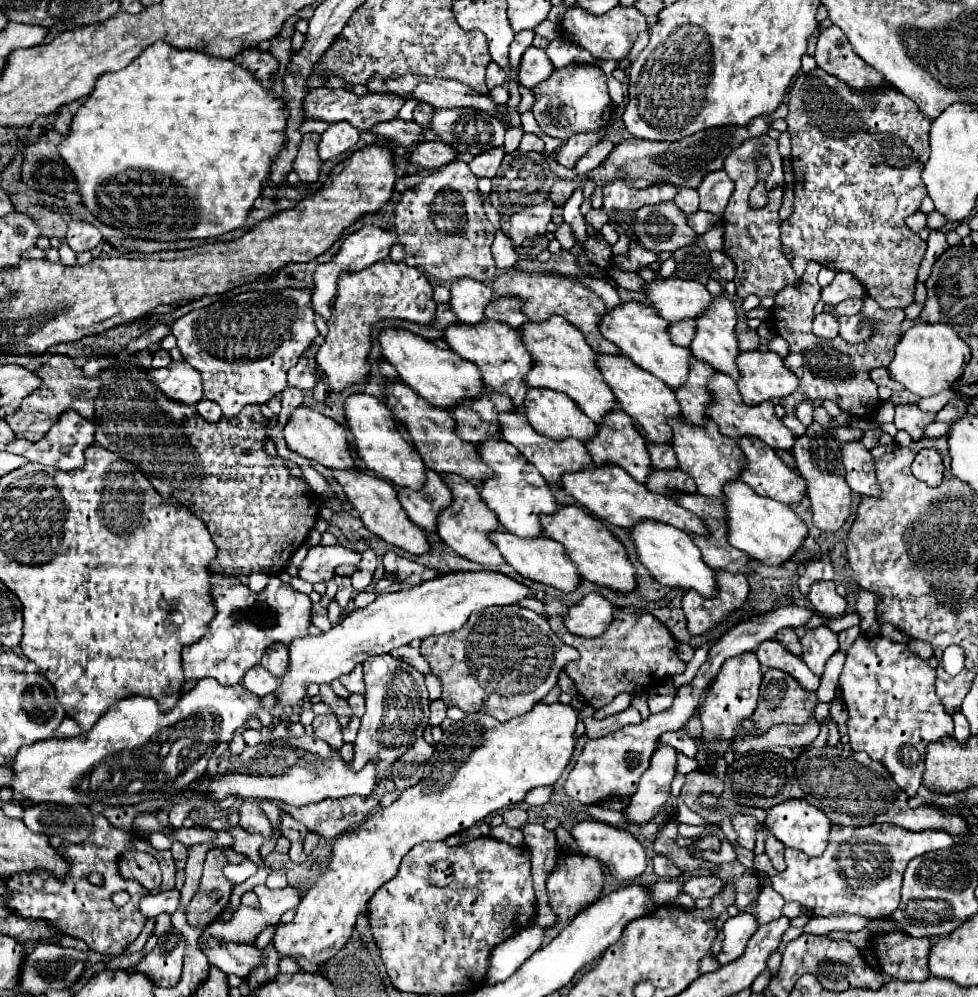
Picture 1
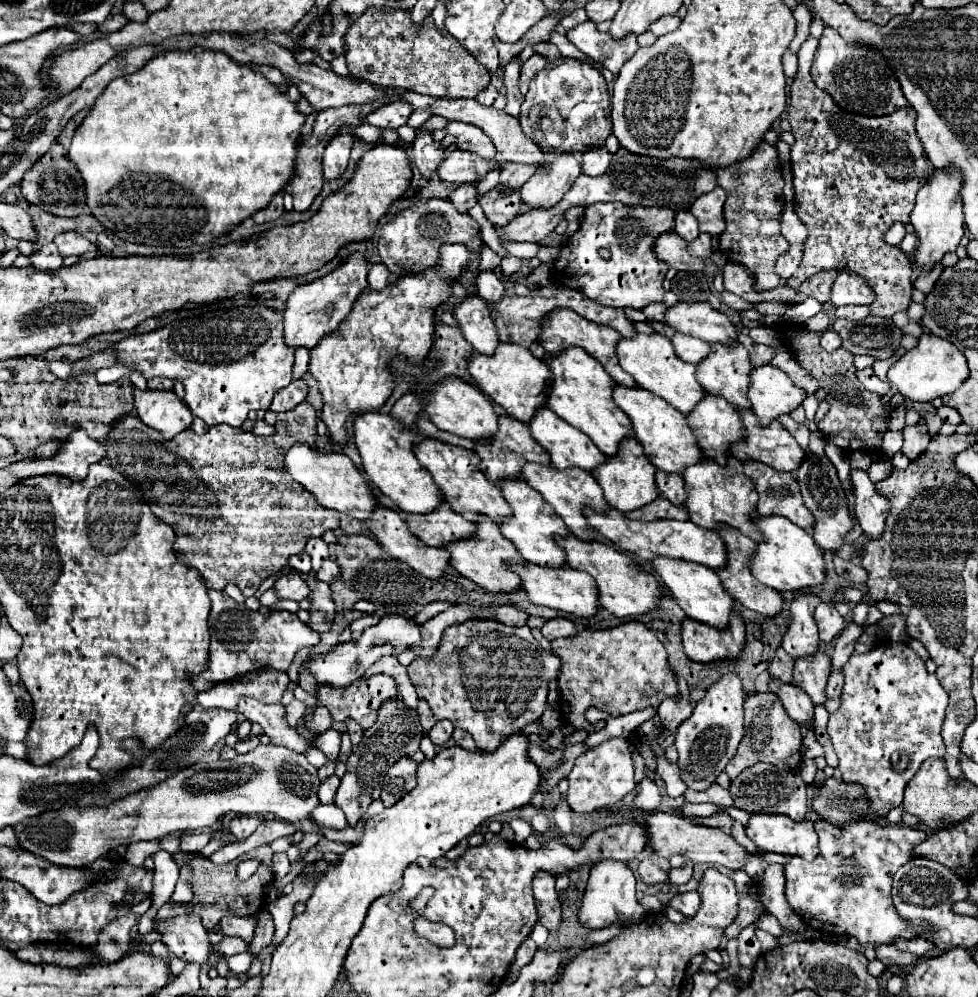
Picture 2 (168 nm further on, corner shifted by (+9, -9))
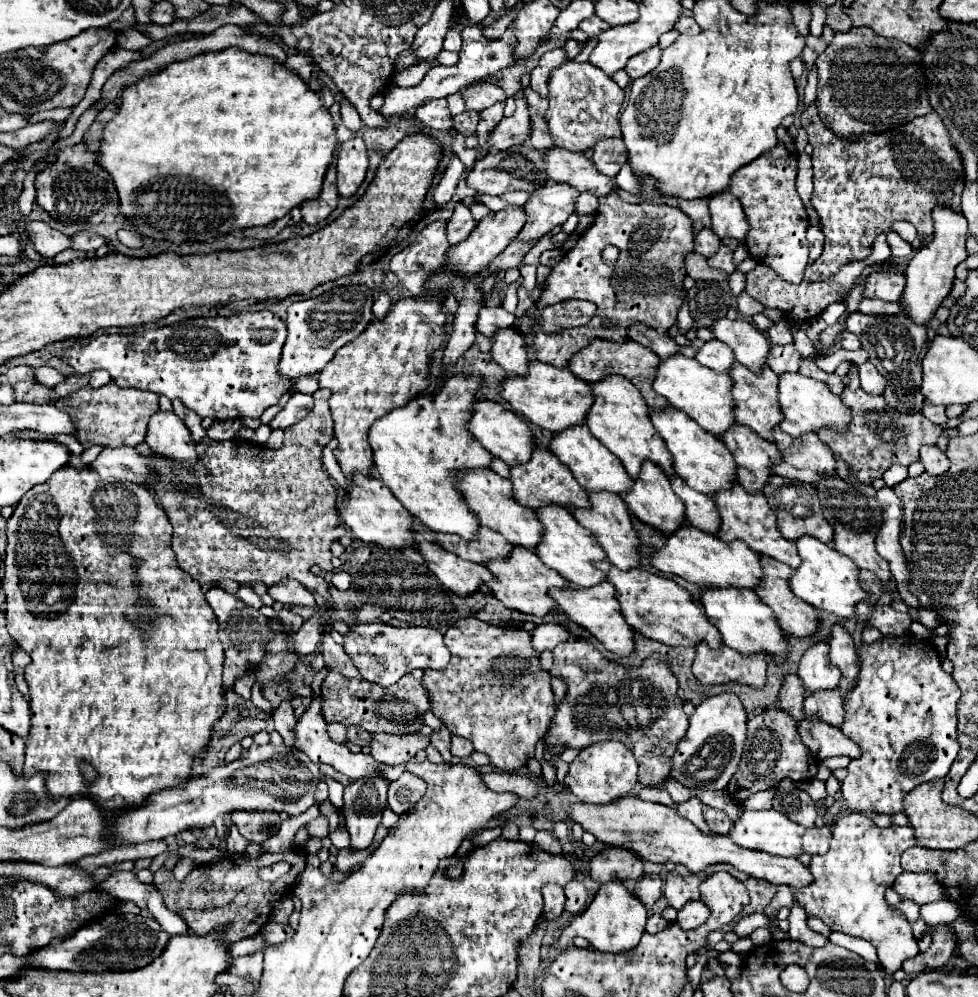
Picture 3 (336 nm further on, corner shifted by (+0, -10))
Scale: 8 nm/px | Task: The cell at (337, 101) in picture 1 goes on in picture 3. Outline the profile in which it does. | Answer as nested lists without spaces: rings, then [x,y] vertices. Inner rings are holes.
[[[446,98],[430,100],[428,104],[420,106],[416,112],[416,120],[434,130],[452,130],[452,112],[448,110]]]

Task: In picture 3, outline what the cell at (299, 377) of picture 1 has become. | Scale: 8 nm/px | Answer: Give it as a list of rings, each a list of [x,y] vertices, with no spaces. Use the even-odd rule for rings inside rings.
[[[296,392],[296,394],[288,400],[288,404],[272,418],[272,422],[270,422],[268,426],[270,426],[272,430],[276,430],[276,428],[286,430],[286,428],[290,428],[292,424],[300,422],[300,420],[312,410],[312,404],[314,404],[314,398],[312,398],[310,394],[300,394],[300,392]]]

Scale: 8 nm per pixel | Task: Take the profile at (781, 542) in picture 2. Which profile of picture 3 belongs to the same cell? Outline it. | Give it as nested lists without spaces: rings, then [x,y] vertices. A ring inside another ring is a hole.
[[[812,536],[798,538],[796,546],[798,546],[798,554],[802,558],[802,564],[800,564],[800,568],[794,570],[794,574],[790,578],[792,592],[798,598],[802,598],[804,602],[812,604],[814,608],[836,614],[840,620],[852,618],[856,604],[868,600],[868,596],[870,596],[860,586],[860,578],[858,578],[860,568],[856,568],[856,564],[852,564],[852,560],[848,560],[846,556],[842,556],[828,544],[820,544],[820,540],[816,540]]]

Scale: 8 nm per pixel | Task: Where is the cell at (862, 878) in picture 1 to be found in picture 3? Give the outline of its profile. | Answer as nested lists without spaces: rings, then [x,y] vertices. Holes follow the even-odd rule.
[[[846,814],[832,826],[828,854],[812,856],[810,872],[816,880],[806,888],[794,890],[794,896],[808,916],[822,918],[832,930],[872,942],[880,966],[888,974],[894,974],[900,970],[904,960],[918,954],[918,942],[914,940],[908,920],[900,912],[892,910],[884,900],[886,888],[890,888],[892,880],[902,872],[902,852],[914,844],[916,838],[910,826],[878,828],[866,814]]]

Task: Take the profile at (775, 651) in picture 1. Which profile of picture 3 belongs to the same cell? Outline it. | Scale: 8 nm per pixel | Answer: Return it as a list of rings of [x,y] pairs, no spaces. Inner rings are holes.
[[[802,720],[798,734],[820,762],[832,756],[848,756],[850,760],[860,758],[860,746],[856,742],[820,720]]]

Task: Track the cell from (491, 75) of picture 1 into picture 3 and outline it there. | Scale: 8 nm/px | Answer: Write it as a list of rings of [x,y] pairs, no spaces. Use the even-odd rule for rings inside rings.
[[[504,102],[502,104],[494,104],[494,106],[490,106],[490,108],[486,108],[486,110],[482,110],[480,112],[480,124],[478,124],[478,130],[476,130],[476,134],[478,134],[478,138],[480,138],[480,148],[484,150],[484,152],[488,152],[488,132],[492,132],[492,128],[504,118]]]

